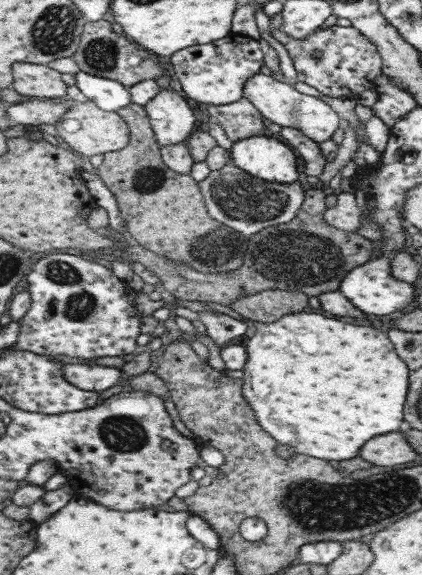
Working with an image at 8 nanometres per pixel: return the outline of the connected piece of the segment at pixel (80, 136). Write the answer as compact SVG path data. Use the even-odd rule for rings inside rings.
M89 100L72 106L59 120L56 131L65 143L86 160L97 154L121 150L131 142L131 131L125 118L118 112L105 110Z

